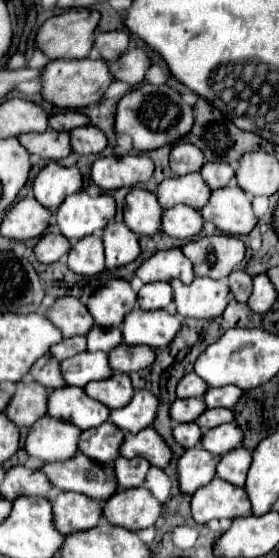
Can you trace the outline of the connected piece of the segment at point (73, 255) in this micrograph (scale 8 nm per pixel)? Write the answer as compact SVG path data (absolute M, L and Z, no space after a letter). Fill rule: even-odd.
M97 235L83 237L69 249L69 269L79 275L97 275L105 269L103 243Z

